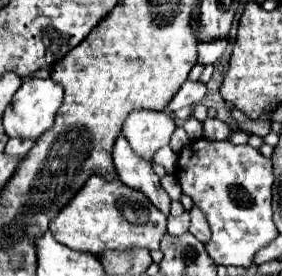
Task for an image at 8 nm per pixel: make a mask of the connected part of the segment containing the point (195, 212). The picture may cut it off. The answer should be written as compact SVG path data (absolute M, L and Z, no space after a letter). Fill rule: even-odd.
M193 207L193 209L189 211L189 215L191 215L191 227L189 227L189 231L191 231L201 243L207 243L211 231L209 231L209 223L207 223L205 215L199 211L199 207Z

